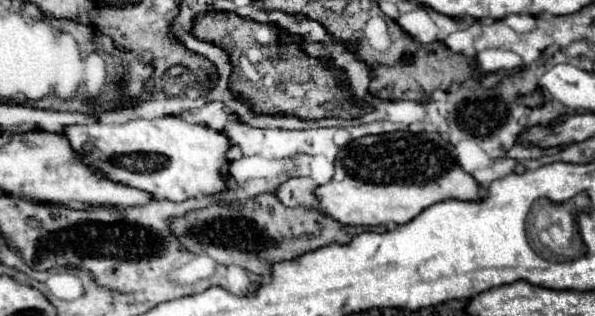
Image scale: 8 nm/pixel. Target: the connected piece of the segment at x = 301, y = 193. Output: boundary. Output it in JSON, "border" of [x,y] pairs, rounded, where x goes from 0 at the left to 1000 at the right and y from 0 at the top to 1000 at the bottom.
{"border":[[[494,557],[494,563],[484,563],[481,576],[474,576],[461,614],[477,652],[524,658],[528,652],[528,595],[531,595],[531,582],[521,563]]]}

